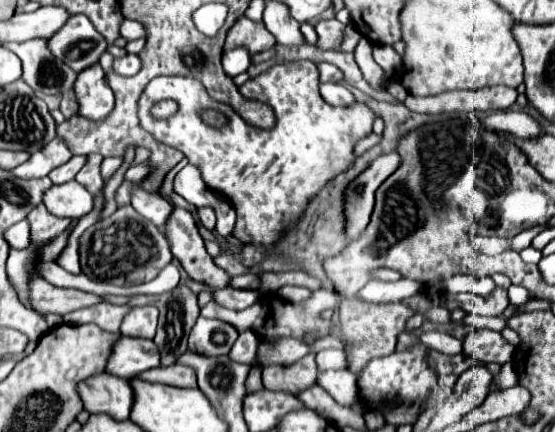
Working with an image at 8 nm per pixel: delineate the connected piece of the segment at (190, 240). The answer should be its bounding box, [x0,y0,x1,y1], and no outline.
[165,207,229,289]

